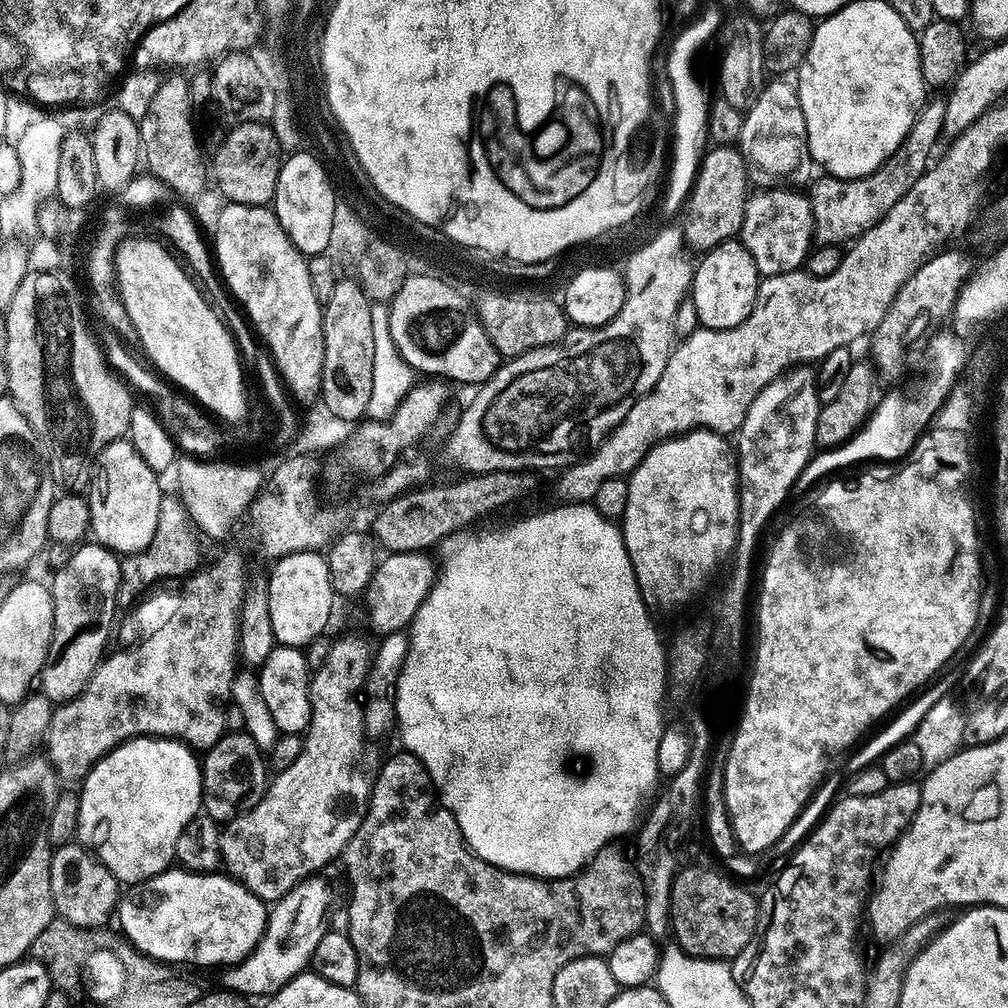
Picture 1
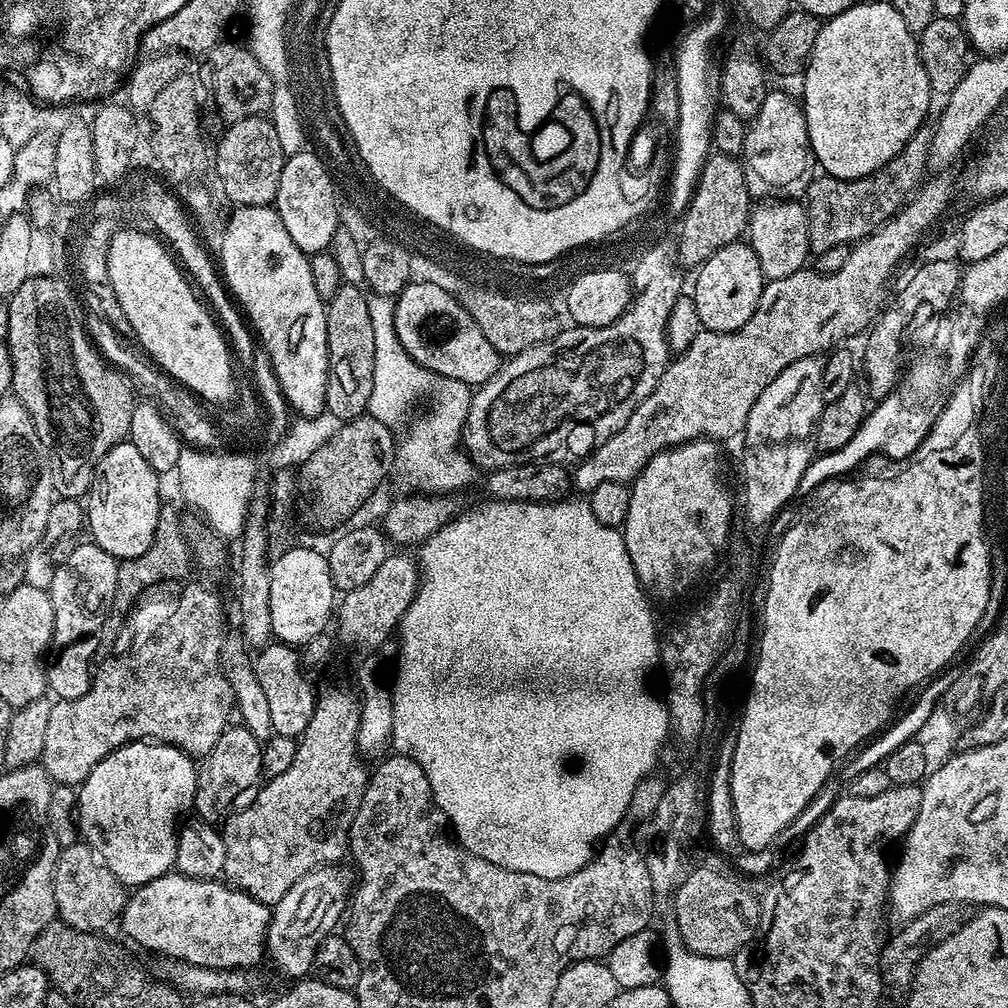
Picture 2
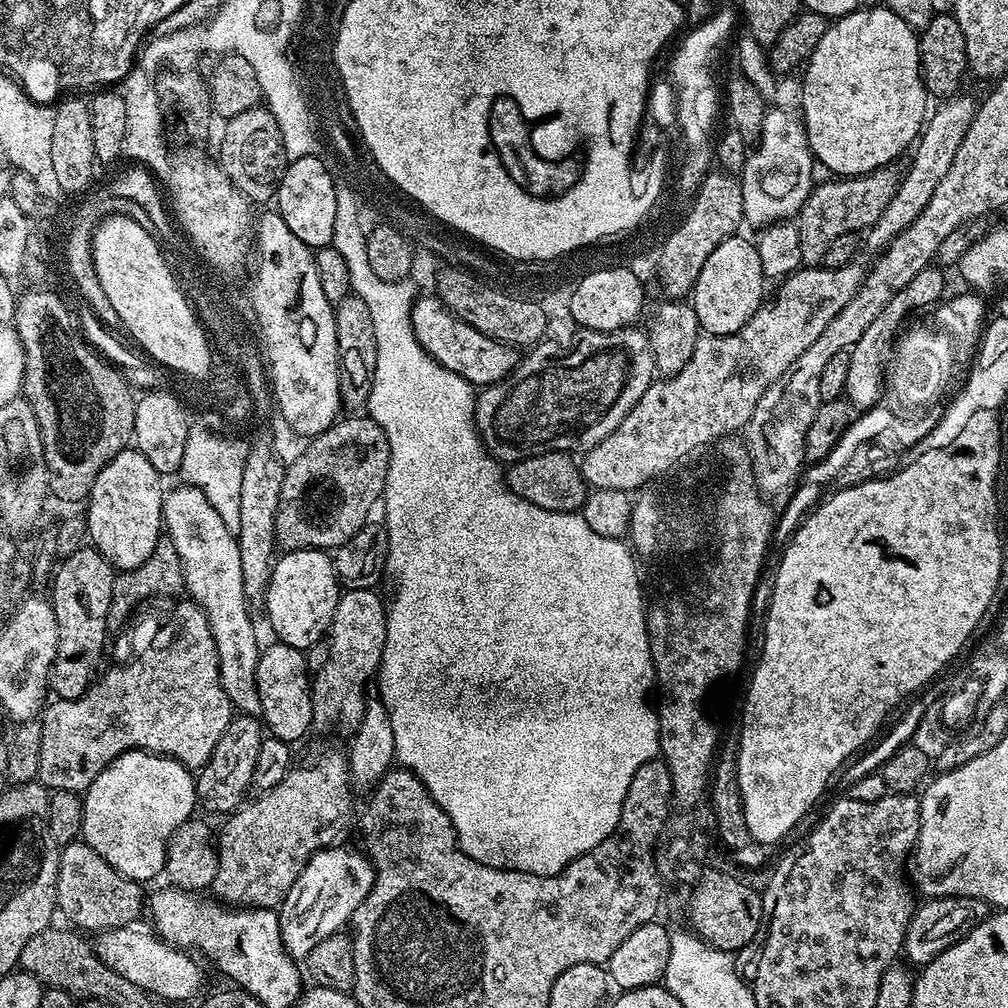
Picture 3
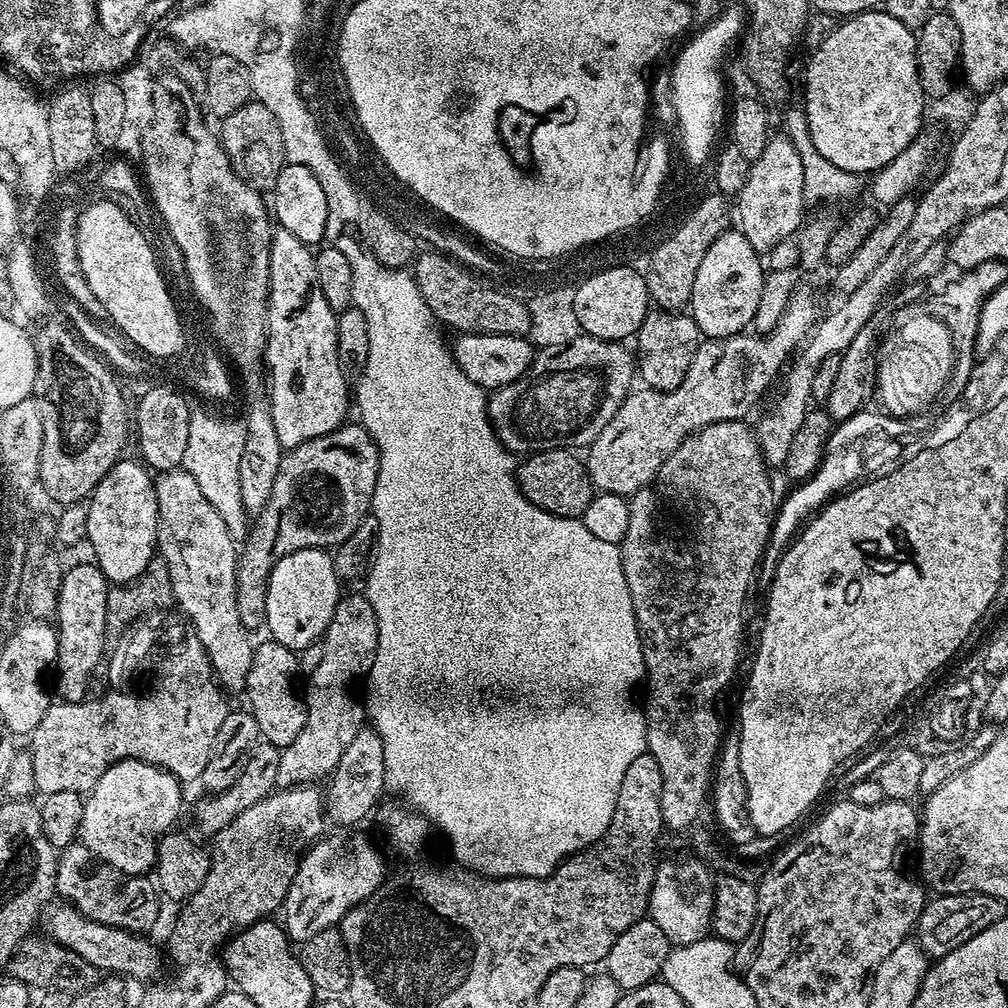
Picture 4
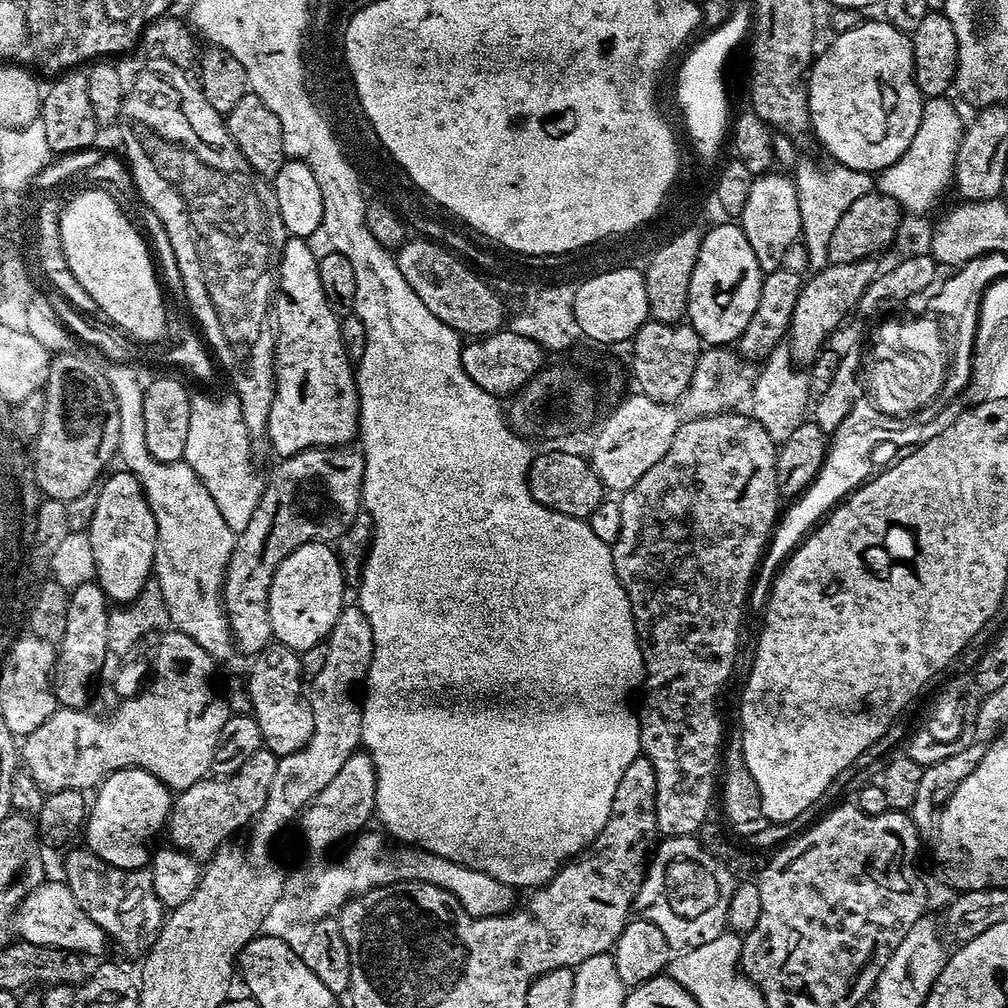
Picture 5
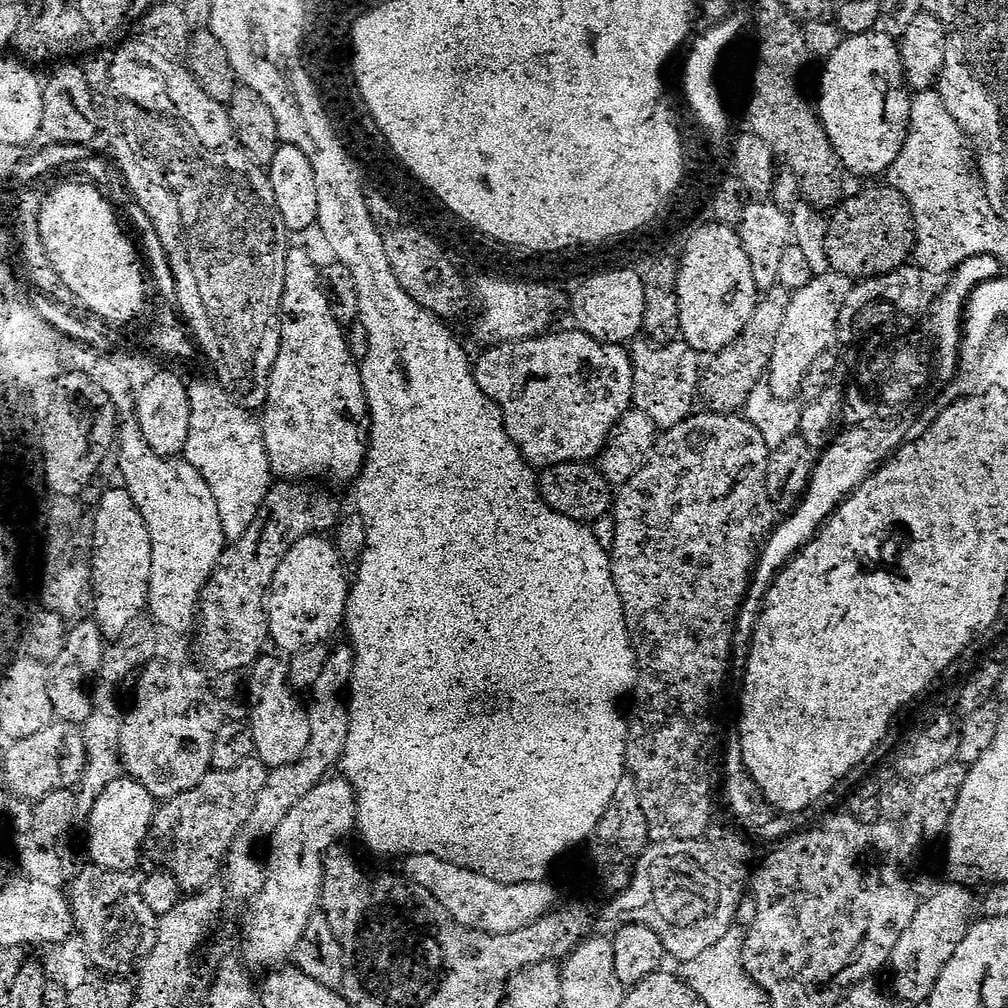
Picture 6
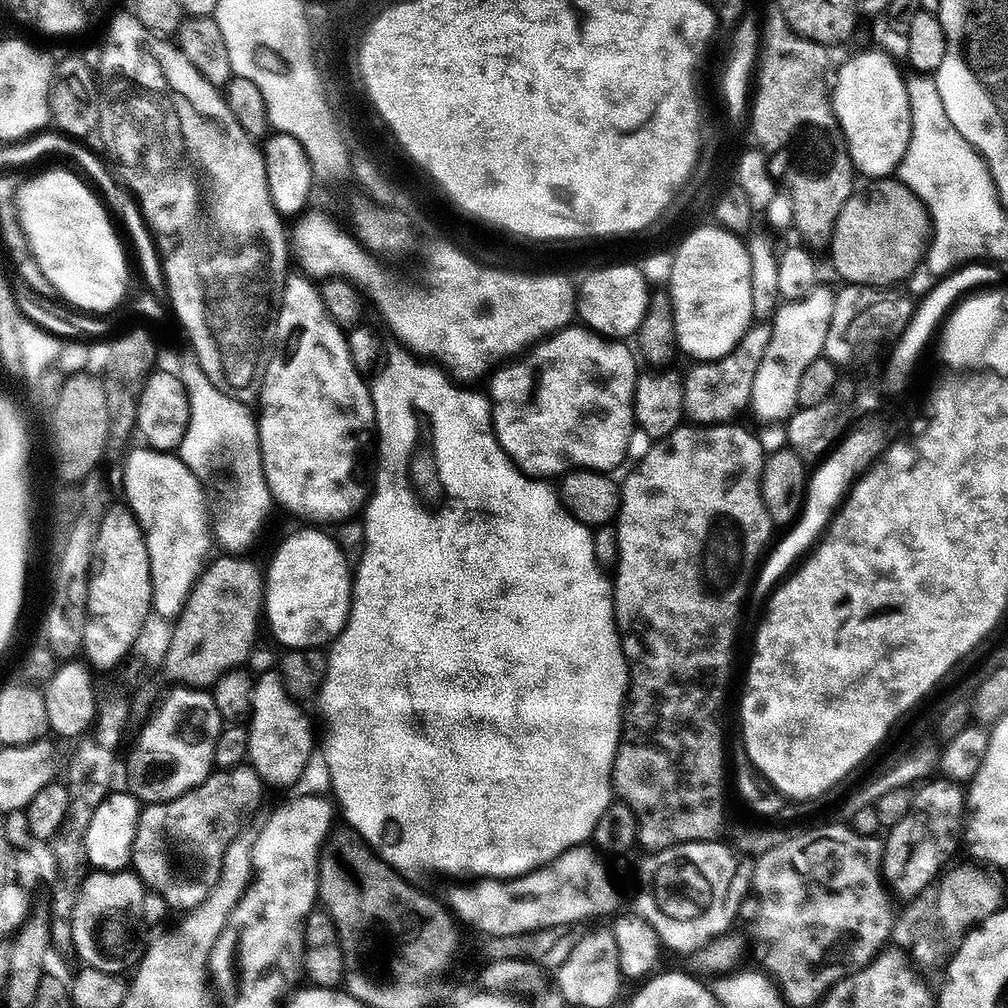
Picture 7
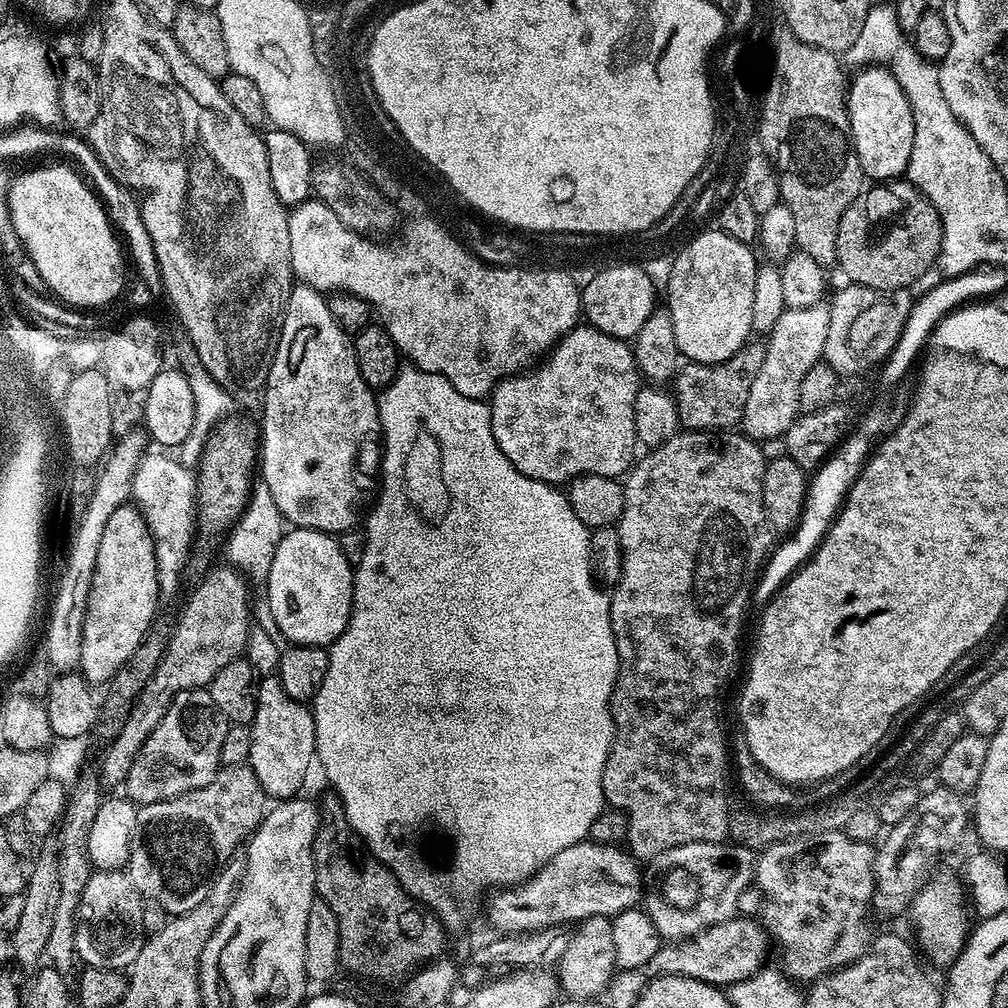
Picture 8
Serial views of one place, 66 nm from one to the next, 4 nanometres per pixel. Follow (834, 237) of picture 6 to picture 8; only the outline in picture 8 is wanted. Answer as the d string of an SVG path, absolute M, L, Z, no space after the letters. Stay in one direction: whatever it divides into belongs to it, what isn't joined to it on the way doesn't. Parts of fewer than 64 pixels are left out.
M849 208L846 214L842 214L842 222L838 222L838 250L836 251L836 264L849 277L847 278L853 284L861 284L867 288L873 288L879 292L890 292L890 286L896 287L897 290L908 290L913 286L912 283L919 278L920 275L925 275L929 271L926 267L926 262L930 262L930 256L926 254L928 250L922 250L922 236L914 236L918 232L912 232L912 250L908 250L908 236L888 236L884 242L880 242L878 246L874 246L878 252L870 252L868 260L864 254L864 240L866 240L866 222L864 216L860 212L852 212Z

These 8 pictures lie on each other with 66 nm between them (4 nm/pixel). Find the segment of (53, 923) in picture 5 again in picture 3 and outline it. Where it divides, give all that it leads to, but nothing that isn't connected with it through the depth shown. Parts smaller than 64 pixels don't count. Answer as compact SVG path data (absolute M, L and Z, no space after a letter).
M140 926L107 928L95 937L97 940L94 940L94 954L107 968L122 974L128 982L134 982L153 996L159 996L161 1001L195 1001L201 995L200 987L204 984L203 970L188 957L191 955L187 951L166 943L155 931L147 931L143 932Z

